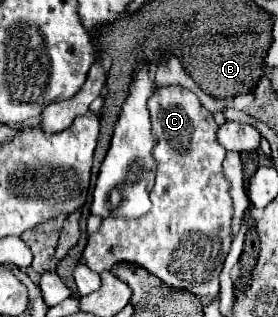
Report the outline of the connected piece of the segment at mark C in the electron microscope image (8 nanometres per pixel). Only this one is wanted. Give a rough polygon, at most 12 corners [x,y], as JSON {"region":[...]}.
{"region":[[158,90],[152,210],[82,256],[216,296],[232,242],[226,150],[196,94]]}

